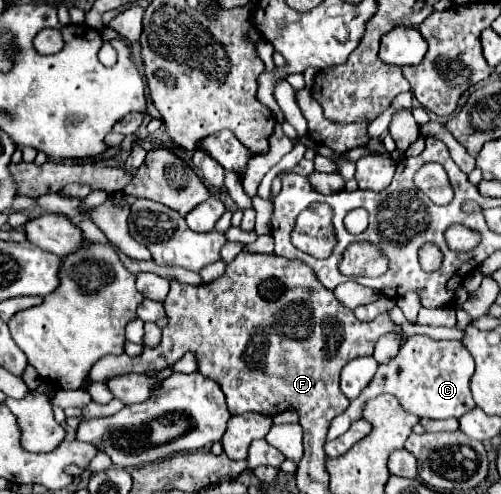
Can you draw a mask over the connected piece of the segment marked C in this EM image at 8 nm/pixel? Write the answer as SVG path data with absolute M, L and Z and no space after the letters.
M413 334L401 344L399 354L393 360L379 364L377 374L373 376L369 386L361 392L357 402L349 404L349 408L343 414L333 418L327 440L335 440L337 436L345 434L351 422L355 418L361 418L363 402L379 394L393 394L407 412L419 418L451 418L451 416L461 418L461 414L477 406L469 390L473 370L475 370L473 356L465 346L461 346L459 340L433 340L423 334Z

